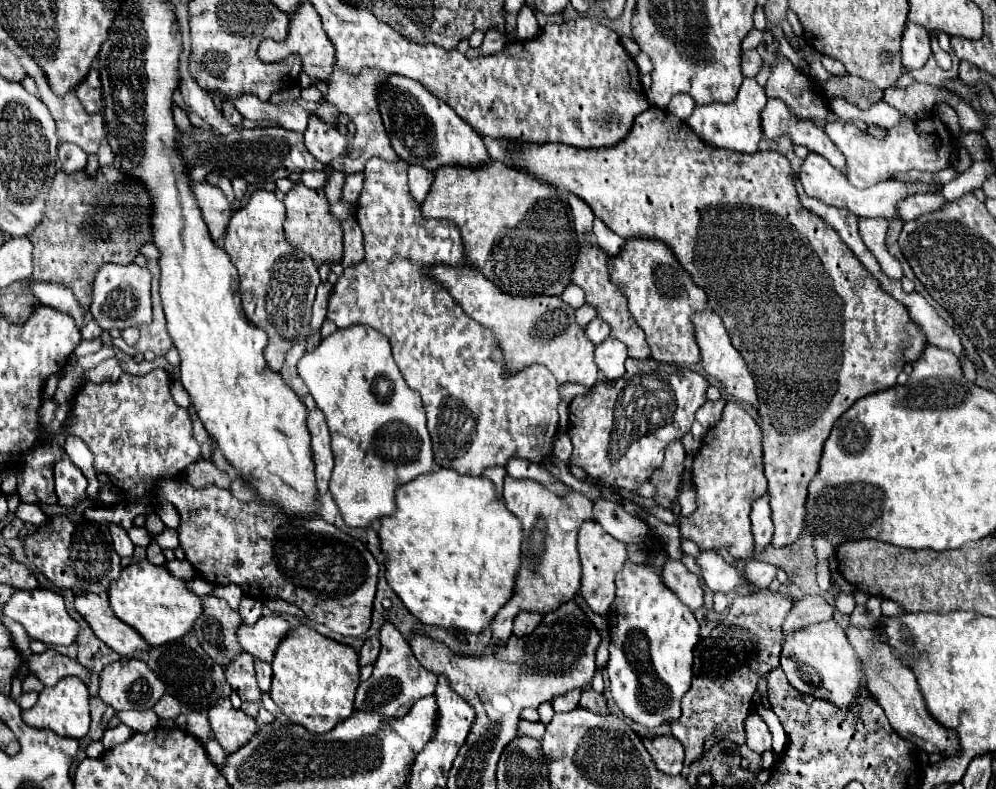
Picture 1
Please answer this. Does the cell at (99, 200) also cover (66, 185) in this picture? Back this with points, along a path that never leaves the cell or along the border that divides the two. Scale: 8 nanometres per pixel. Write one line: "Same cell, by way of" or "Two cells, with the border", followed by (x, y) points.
Same cell, by way of (82, 189)

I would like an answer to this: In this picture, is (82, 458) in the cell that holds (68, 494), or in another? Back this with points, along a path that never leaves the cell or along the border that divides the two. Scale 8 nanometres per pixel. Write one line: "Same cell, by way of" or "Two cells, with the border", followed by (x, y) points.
Two cells, with the border (66, 455), (87, 477), (87, 498)

